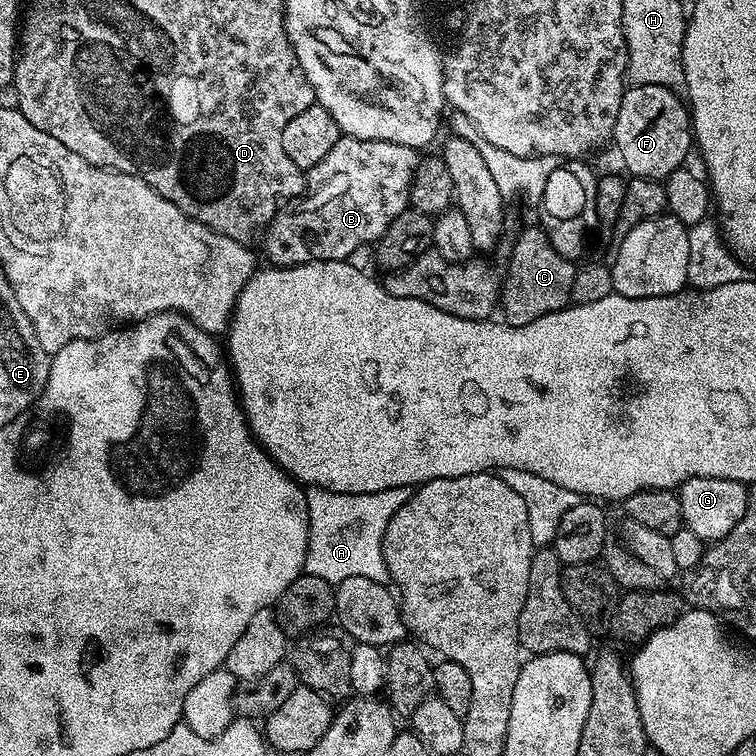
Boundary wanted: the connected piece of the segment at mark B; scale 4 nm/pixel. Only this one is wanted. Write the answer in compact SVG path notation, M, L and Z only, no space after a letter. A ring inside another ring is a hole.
M341 135L340 140L334 142L334 150L330 150L330 154L310 170L320 185L313 192L311 189L285 204L263 233L267 263L277 268L289 268L319 260L348 260L359 248L375 245L390 222L410 207L412 179L421 159L421 153L410 146Z

